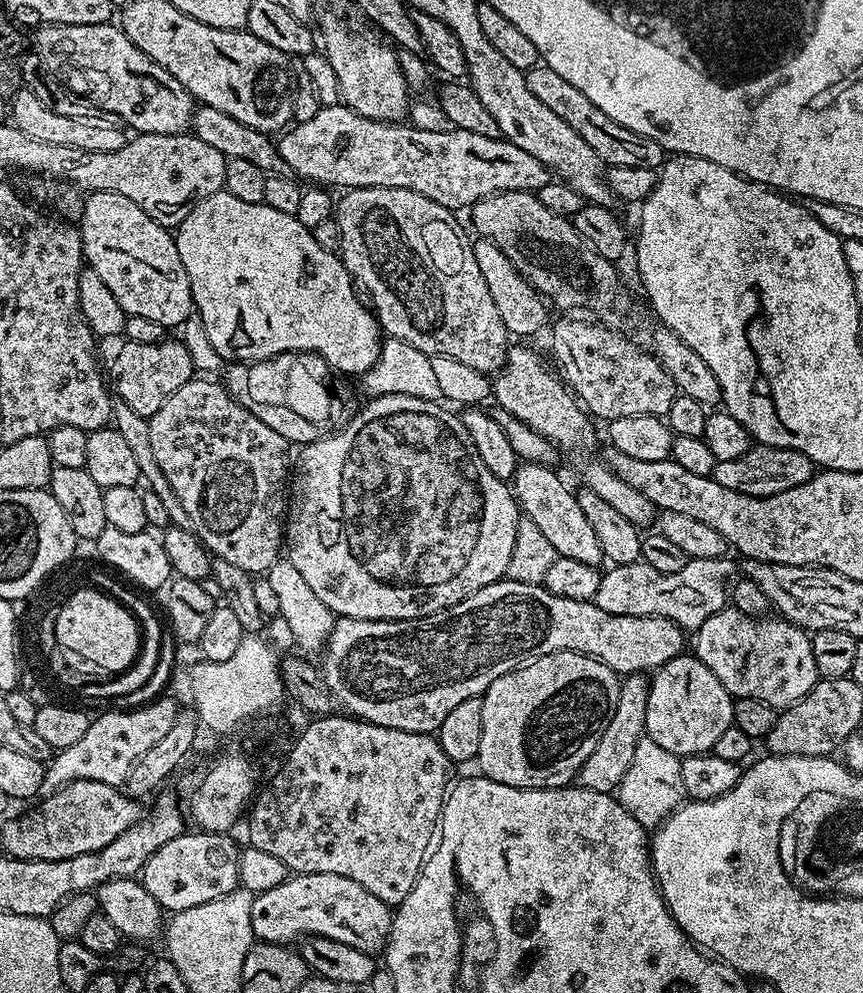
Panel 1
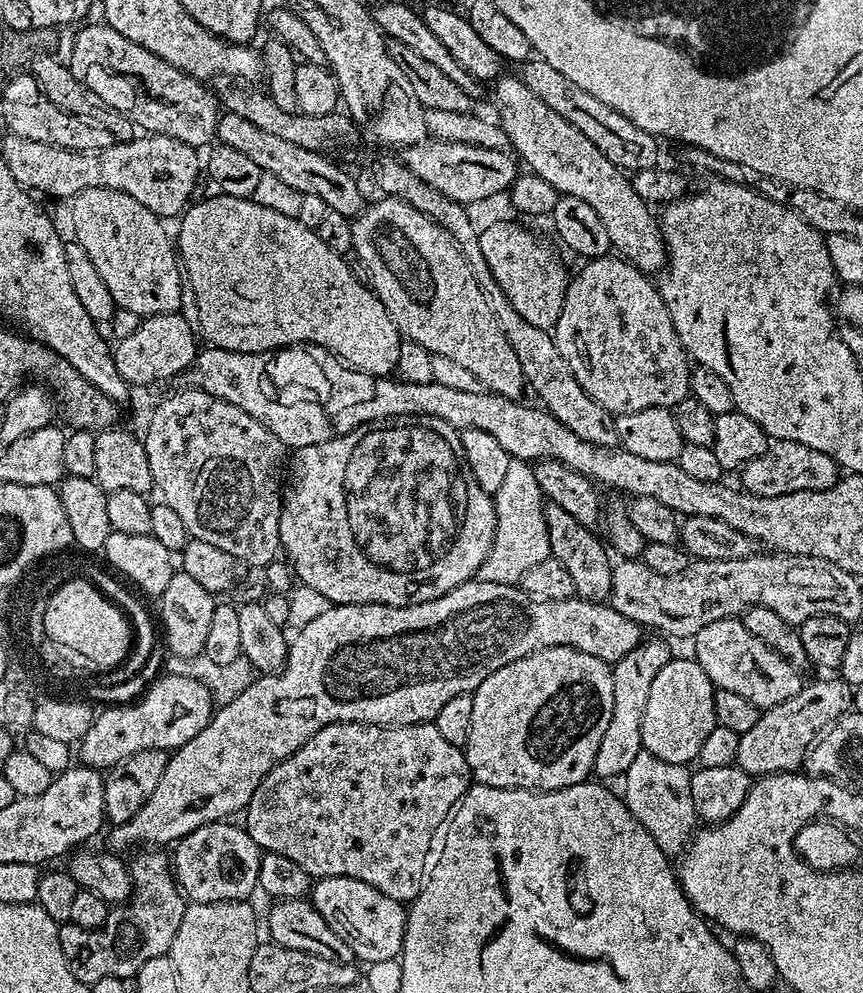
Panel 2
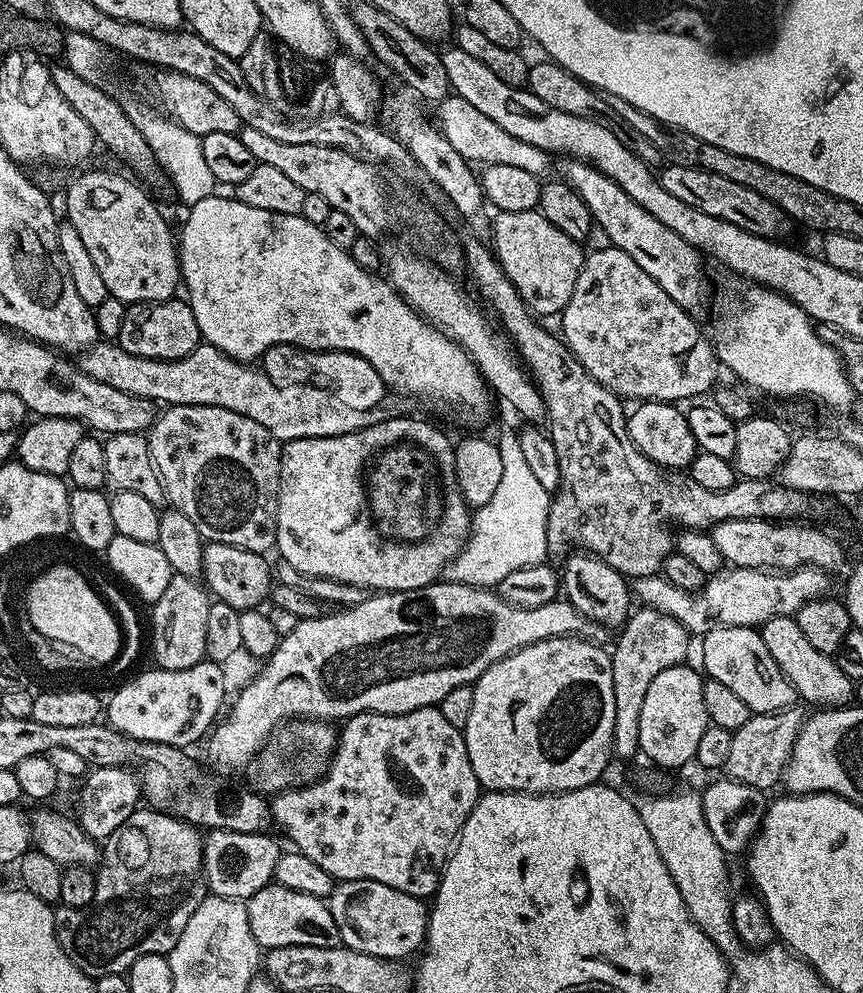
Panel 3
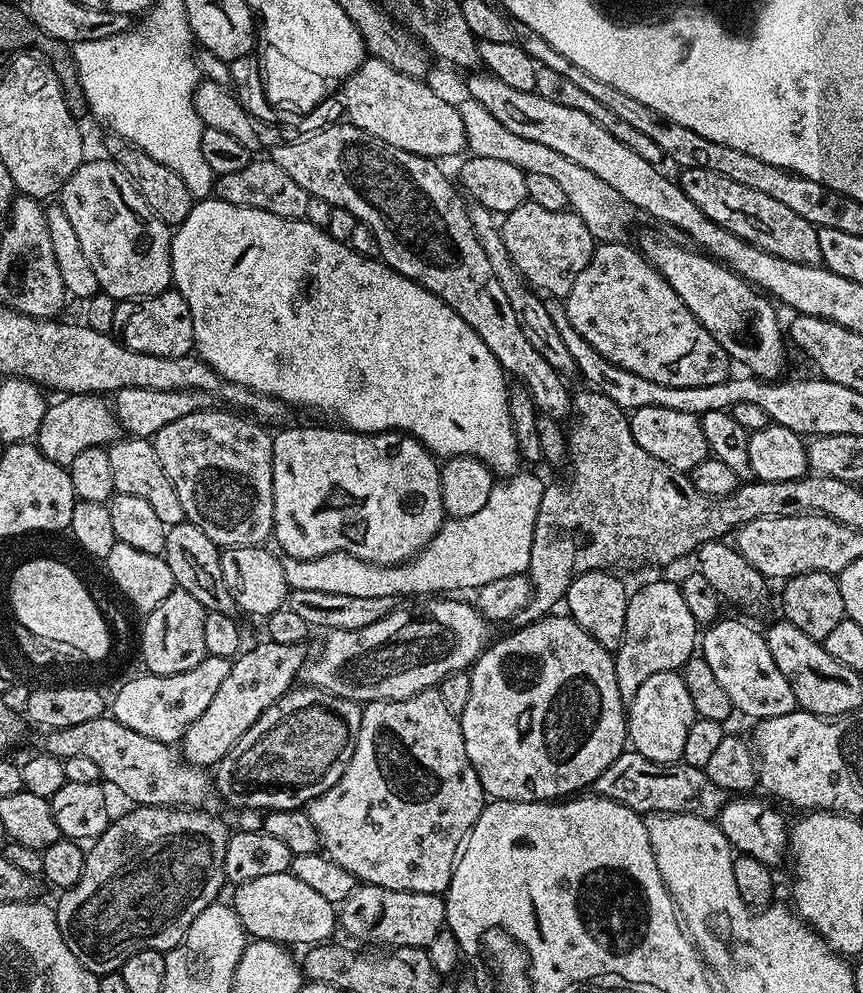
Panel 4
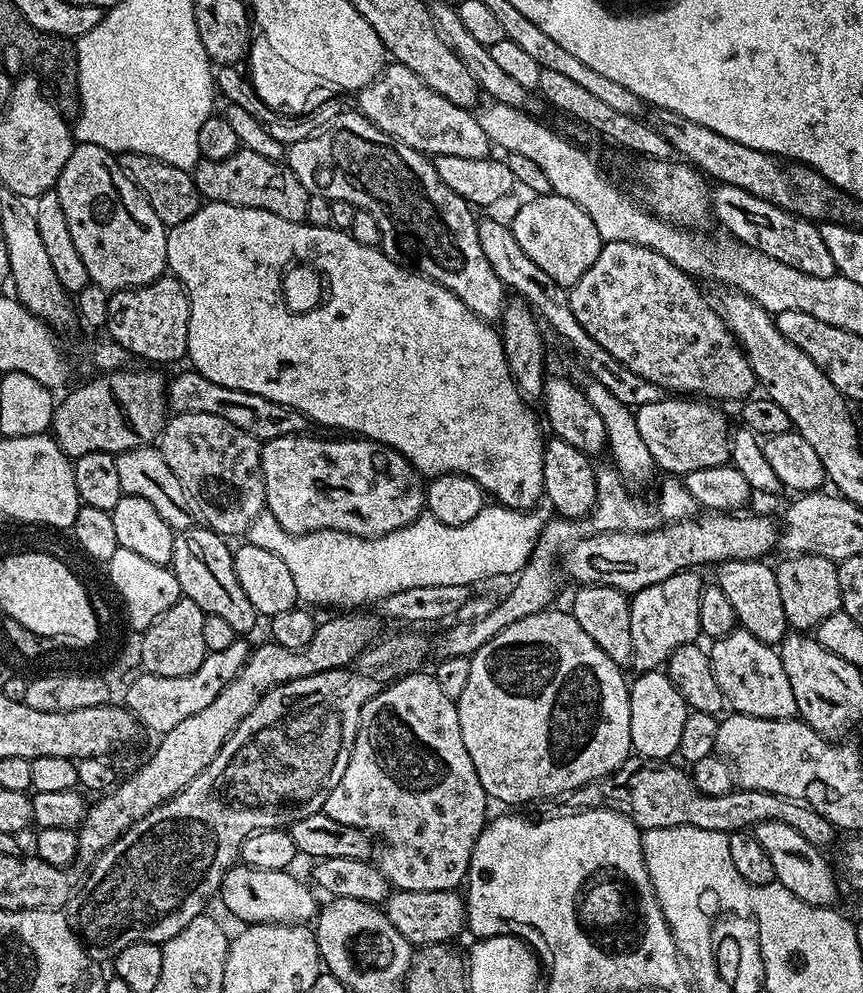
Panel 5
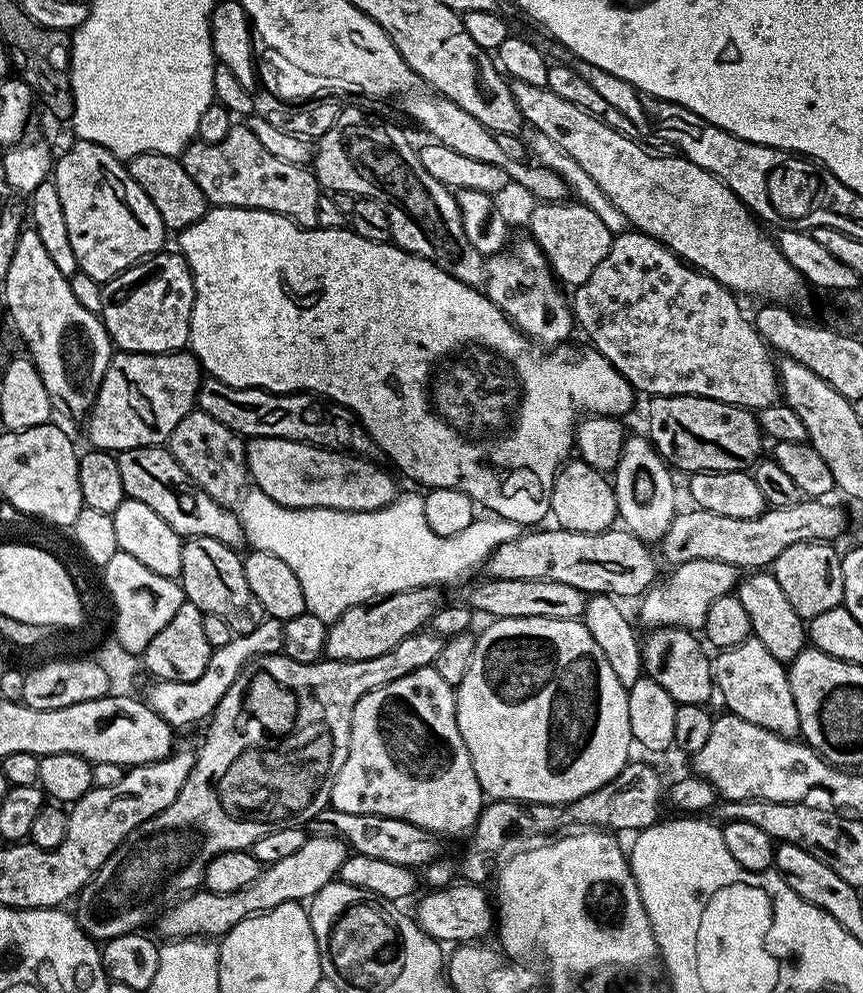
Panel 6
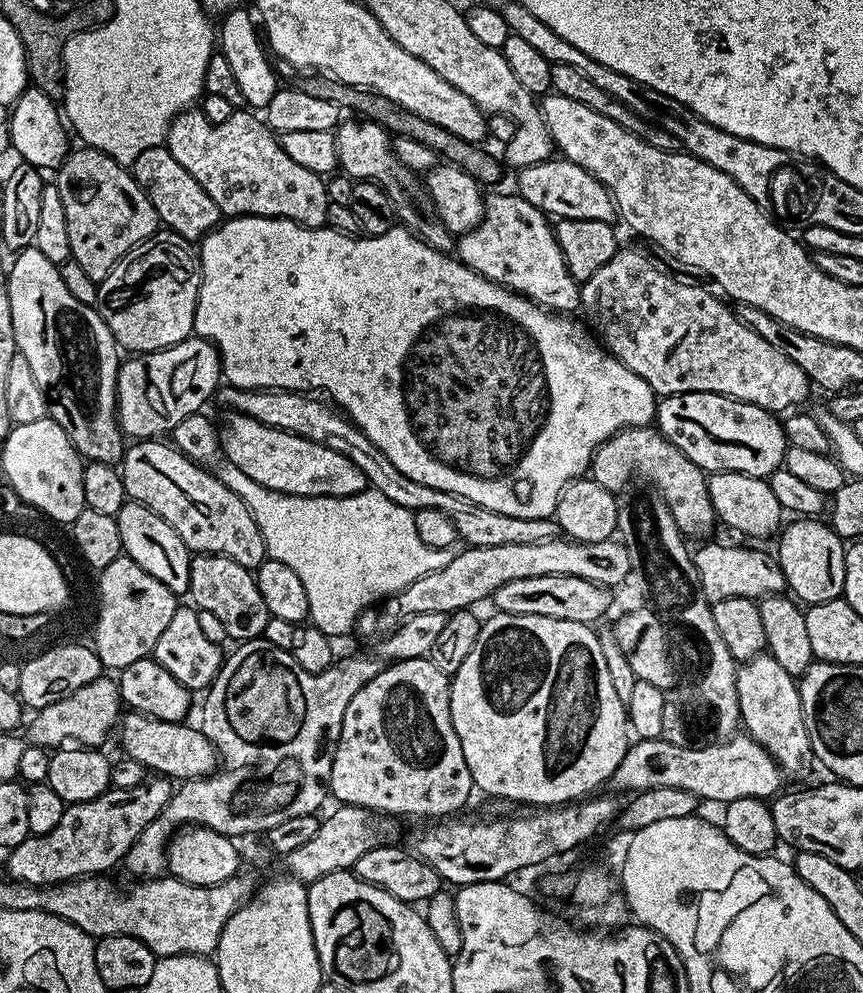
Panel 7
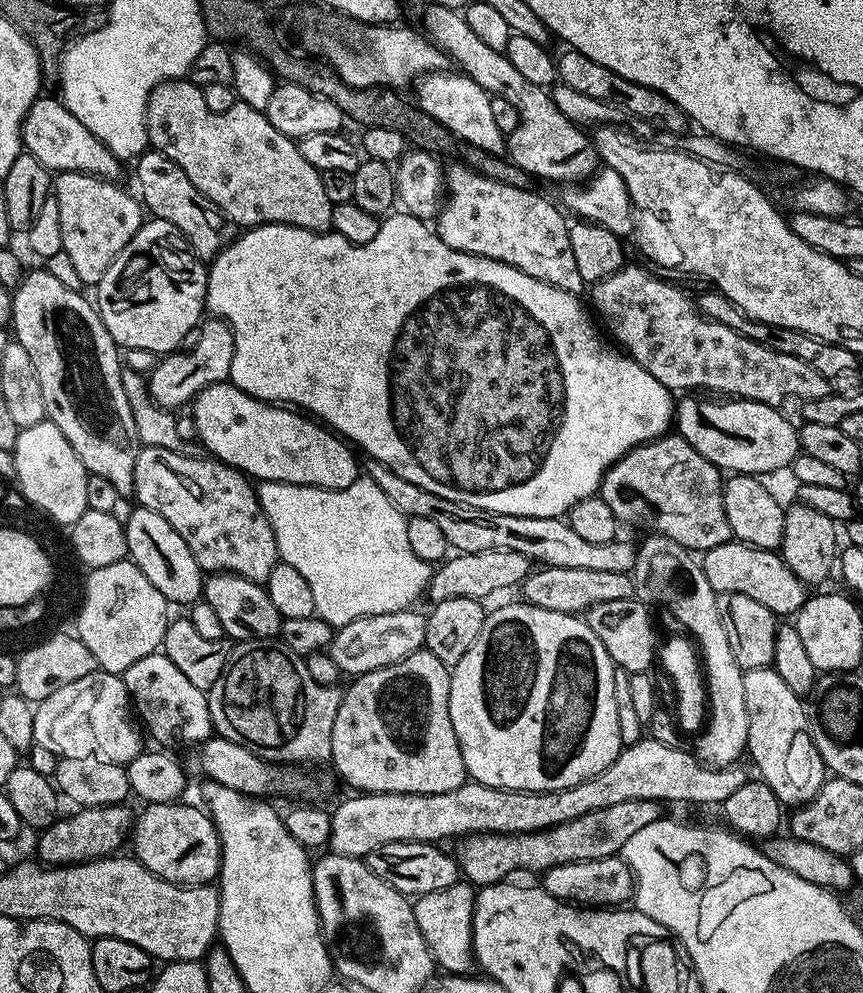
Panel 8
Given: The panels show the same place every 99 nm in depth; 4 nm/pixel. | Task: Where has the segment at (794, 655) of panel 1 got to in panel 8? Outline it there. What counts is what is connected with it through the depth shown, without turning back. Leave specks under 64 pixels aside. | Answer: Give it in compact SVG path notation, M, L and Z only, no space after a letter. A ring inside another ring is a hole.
M774 667L755 668L745 672L742 691L746 693L746 714L750 718L747 755L756 763L759 779L774 790L781 805L809 804L822 790L826 769L814 746L812 732L808 729L805 701L794 694Z

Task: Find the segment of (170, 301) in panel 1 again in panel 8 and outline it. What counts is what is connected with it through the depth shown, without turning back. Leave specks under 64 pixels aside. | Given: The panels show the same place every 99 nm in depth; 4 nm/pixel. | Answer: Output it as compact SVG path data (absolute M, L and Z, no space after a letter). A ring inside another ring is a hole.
M61 172L54 180L54 195L62 222L63 252L70 258L85 286L99 284L102 274L118 258L120 251L134 238L146 219L141 201L119 183L88 176L85 172Z

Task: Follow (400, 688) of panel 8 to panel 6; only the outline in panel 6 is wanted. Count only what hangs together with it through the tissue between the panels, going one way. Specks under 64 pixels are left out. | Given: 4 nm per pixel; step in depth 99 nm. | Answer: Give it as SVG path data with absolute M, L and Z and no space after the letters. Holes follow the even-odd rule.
M436 667L419 668L358 698L350 726L350 750L346 762L342 762L342 770L338 770L338 778L334 778L331 807L346 814L398 818L445 838L471 833L485 803L478 774L474 774L466 742L462 742L458 730L456 688L442 679Z

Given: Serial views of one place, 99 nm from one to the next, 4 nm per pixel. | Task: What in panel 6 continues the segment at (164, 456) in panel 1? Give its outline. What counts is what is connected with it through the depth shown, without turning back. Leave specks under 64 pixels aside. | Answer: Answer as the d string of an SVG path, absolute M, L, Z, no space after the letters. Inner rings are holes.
M193 410L174 426L166 447L172 457L190 474L193 484L197 484L214 502L224 508L235 509L250 484L248 463L246 463L245 437L238 435L230 426L222 426L210 414Z

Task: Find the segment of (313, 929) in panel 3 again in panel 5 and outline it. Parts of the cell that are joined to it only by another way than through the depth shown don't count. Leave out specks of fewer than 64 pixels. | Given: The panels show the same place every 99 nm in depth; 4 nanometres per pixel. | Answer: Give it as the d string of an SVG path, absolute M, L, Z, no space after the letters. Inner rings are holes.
M242 862L232 865L230 870L224 872L220 883L218 900L224 903L224 908L232 916L244 920L245 925L249 924L302 924L307 925L315 921L318 915L318 903L316 904L317 893L307 883L303 884L296 876L291 876L291 871L285 870L258 870L254 866L246 866Z

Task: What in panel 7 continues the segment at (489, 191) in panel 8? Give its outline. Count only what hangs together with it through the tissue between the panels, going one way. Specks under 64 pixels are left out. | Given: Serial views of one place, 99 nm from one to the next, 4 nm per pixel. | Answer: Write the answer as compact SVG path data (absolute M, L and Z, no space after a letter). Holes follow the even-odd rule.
M518 194L512 196L491 196L484 202L484 219L472 231L463 233L458 240L458 259L467 268L473 268L487 280L519 292L521 296L549 309L557 314L572 314L580 308L580 284L570 274L566 266L566 258L562 258L562 250L556 241L556 234L549 217L538 206L530 206Z

